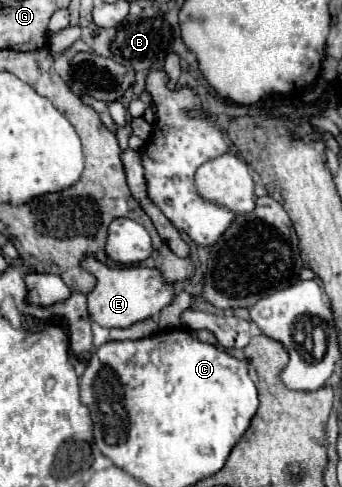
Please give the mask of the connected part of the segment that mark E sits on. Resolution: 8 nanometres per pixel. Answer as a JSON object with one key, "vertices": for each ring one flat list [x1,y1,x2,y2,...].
{"vertices":[[85,256,81,266,97,278,97,286,87,294,87,300,91,320,103,328,127,328,159,314,173,300,173,284,167,284,155,268,109,268,97,256]]}

